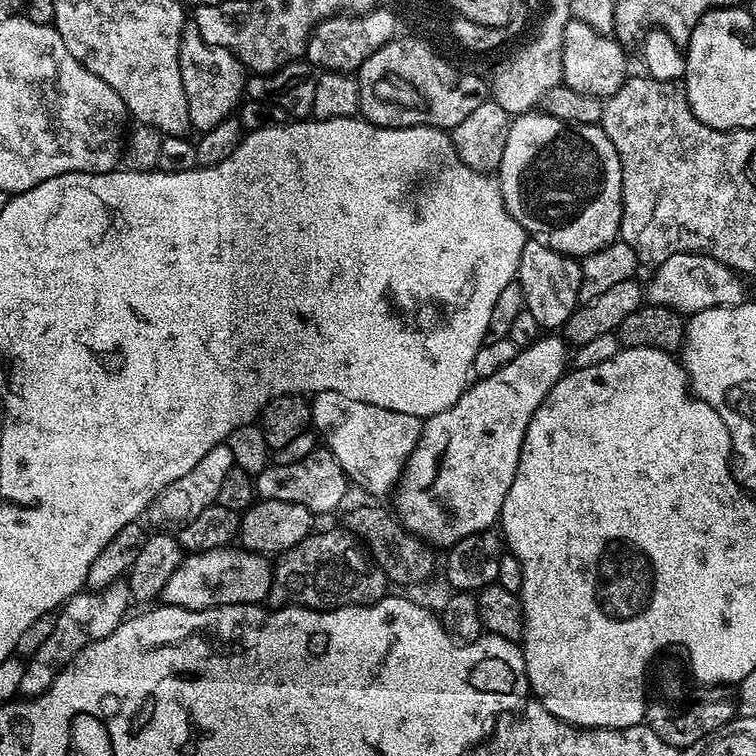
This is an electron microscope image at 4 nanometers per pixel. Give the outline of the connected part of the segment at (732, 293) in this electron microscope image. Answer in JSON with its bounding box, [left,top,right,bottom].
[646,252,745,314]

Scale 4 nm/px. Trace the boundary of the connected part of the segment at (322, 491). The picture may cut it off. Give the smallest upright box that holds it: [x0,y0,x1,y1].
[254,446,350,514]

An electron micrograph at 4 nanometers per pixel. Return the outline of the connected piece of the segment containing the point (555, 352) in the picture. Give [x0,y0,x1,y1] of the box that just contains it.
[394,334,570,550]

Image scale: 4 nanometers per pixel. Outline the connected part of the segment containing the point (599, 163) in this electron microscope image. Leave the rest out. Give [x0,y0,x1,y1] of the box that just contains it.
[498,110,622,258]

